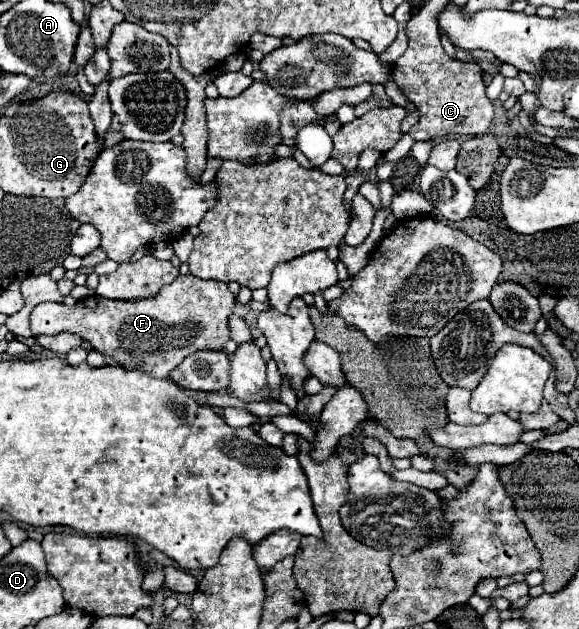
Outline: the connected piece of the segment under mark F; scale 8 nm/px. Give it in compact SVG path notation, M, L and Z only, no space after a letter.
M193 274L187 276L177 276L173 284L161 288L161 292L155 298L145 298L145 300L107 300L97 294L87 296L79 300L75 306L65 306L65 304L39 304L31 312L31 332L34 337L41 334L61 334L61 332L73 332L87 340L97 352L107 354L113 358L117 364L125 368L135 368L143 370L153 378L167 378L173 368L177 368L189 354L197 350L223 350L225 342L229 340L229 326L227 318L233 312L235 306L235 296L227 290L225 282L219 280L203 280Z

